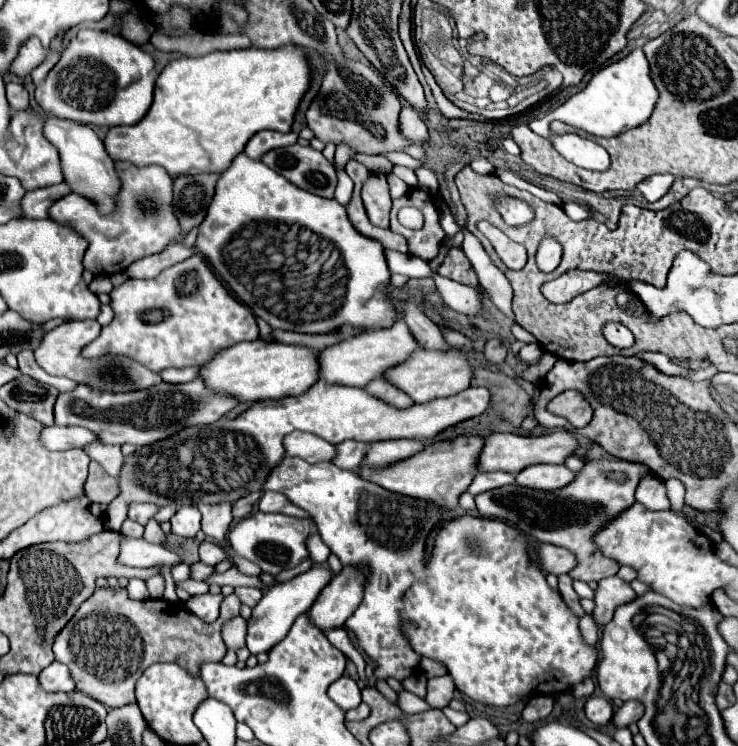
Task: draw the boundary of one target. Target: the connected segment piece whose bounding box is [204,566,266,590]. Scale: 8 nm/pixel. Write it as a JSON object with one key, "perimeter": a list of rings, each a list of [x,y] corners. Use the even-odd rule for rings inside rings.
{"perimeter":[[[234,566],[230,570],[226,570],[224,574],[212,574],[204,580],[206,584],[218,584],[218,586],[224,586],[224,584],[230,584],[230,586],[254,586],[254,588],[262,588],[266,590],[266,586],[262,584],[260,578],[256,576],[246,576],[246,574],[240,574]]]}

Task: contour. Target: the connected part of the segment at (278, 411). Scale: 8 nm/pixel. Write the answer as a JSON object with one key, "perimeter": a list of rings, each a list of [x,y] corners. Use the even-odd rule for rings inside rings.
{"perimeter":[[[318,380],[302,396],[286,396],[280,400],[256,402],[250,410],[242,412],[236,420],[220,418],[218,424],[184,428],[168,440],[140,448],[136,454],[126,456],[124,472],[120,472],[120,496],[112,500],[112,514],[104,514],[106,530],[120,530],[126,520],[126,508],[130,502],[152,502],[156,506],[166,504],[192,504],[192,502],[236,502],[250,492],[262,492],[264,476],[282,460],[282,438],[292,430],[312,432],[330,444],[344,440],[376,442],[414,438],[436,438],[446,428],[460,424],[468,418],[480,416],[490,406],[488,388],[470,386],[450,398],[438,398],[426,404],[412,404],[408,408],[396,408],[388,402],[368,394],[362,388],[328,384]],[[194,442],[194,456],[184,458],[182,448]]]}

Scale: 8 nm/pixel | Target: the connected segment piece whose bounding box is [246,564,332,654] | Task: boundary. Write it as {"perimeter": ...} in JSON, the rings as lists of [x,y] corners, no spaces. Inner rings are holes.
{"perimeter":[[[314,564],[308,572],[292,578],[290,582],[282,582],[272,586],[262,600],[258,602],[258,606],[252,610],[252,618],[248,620],[248,636],[246,636],[246,644],[248,650],[252,654],[260,654],[260,652],[268,652],[274,644],[280,642],[280,638],[284,638],[292,626],[292,622],[296,620],[296,616],[304,614],[306,610],[310,610],[310,606],[314,604],[314,600],[318,598],[318,594],[322,592],[322,588],[332,580],[332,572],[320,564]]]}

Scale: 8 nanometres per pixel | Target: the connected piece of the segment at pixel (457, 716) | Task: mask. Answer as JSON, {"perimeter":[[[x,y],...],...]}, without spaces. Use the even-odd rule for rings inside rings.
{"perimeter":[[[449,706],[442,709],[442,711],[448,720],[450,720],[450,722],[456,727],[464,725],[470,719],[469,715],[466,712],[456,711]]]}

